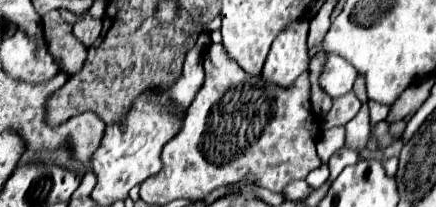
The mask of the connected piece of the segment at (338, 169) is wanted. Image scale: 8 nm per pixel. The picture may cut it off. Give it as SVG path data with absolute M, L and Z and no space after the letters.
M346 147L340 149L340 151L334 151L332 157L330 157L330 161L328 161L328 167L330 167L330 181L334 181L334 179L344 171L344 167L354 165L354 163L358 163L358 151L346 149Z

